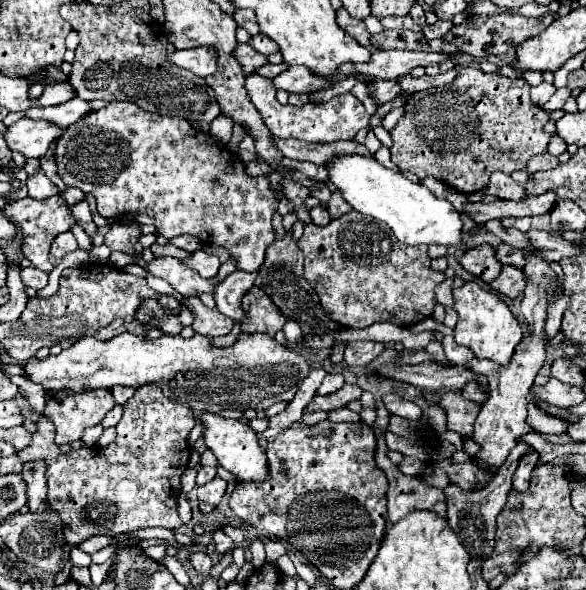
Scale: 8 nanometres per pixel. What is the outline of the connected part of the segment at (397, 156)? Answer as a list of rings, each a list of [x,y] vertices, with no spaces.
[[[460,66],[450,84],[414,92],[406,100],[404,116],[390,130],[392,162],[420,180],[434,176],[456,192],[472,194],[486,188],[494,170],[512,174],[526,168],[534,154],[544,154],[552,138],[544,132],[544,126],[548,120],[562,116],[562,110],[546,112],[532,104],[530,84],[522,78],[512,80]]]

